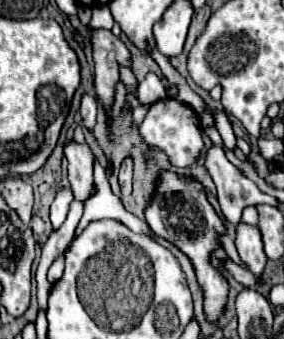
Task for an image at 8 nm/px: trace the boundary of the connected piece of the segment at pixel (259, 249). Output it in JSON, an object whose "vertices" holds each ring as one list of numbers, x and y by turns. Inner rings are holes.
{"vertices":[[239,221,235,247,237,247,241,259,245,261,245,265,249,267,249,271,253,271,255,275,263,273,267,257,265,257,265,251,263,251,261,231,257,229,257,225,247,225,247,223]]}

